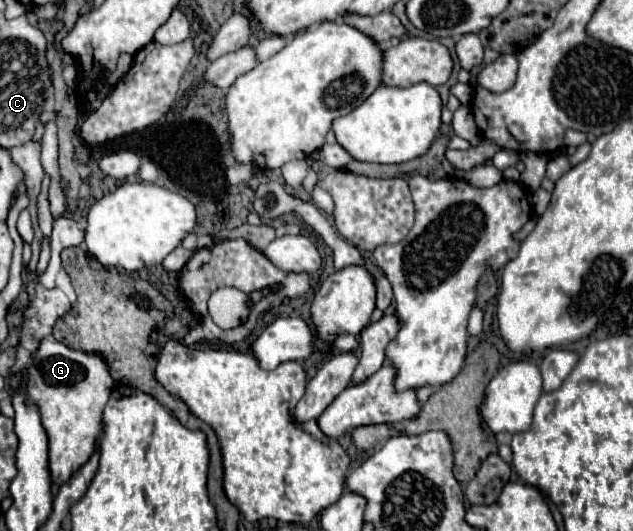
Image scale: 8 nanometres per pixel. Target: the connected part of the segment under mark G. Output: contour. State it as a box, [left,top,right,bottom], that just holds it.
[24,337,114,485]

